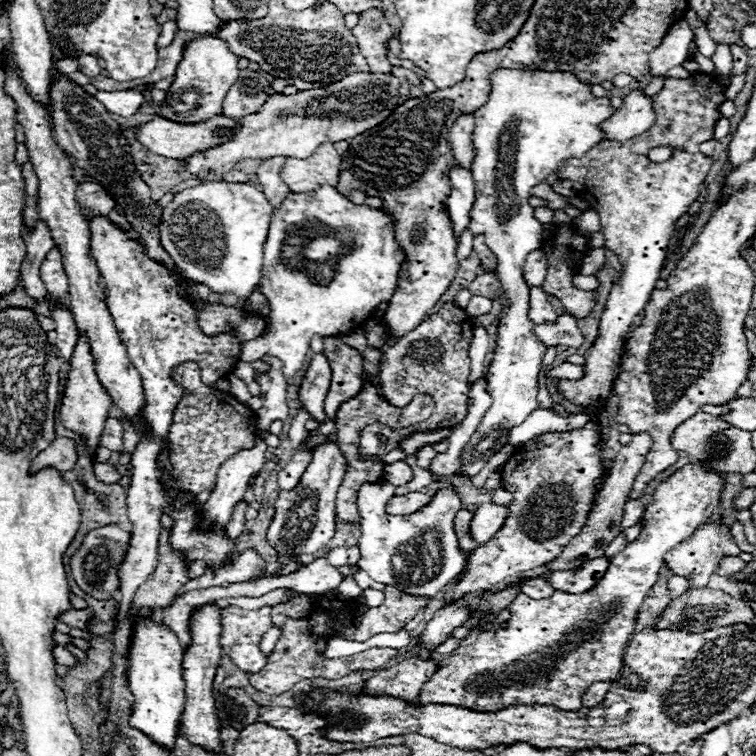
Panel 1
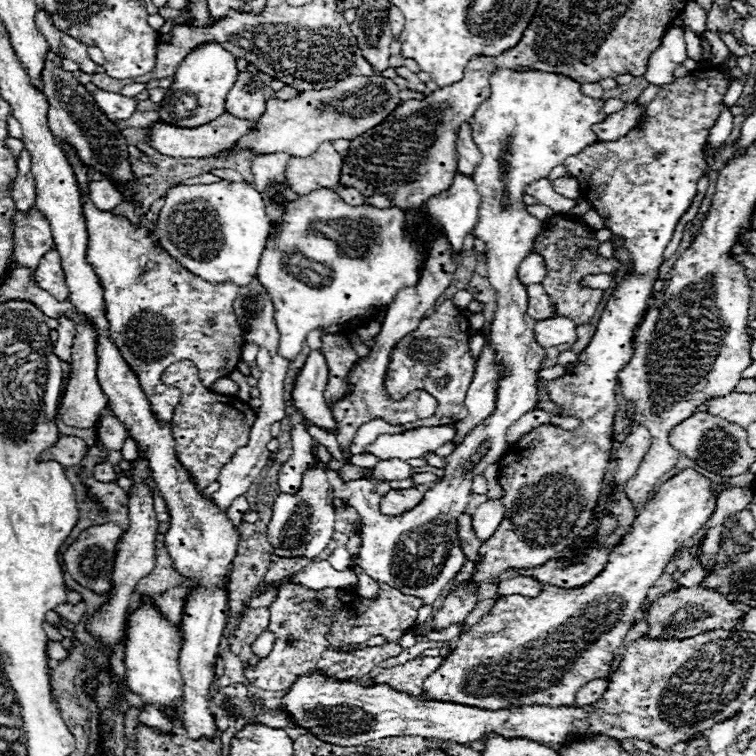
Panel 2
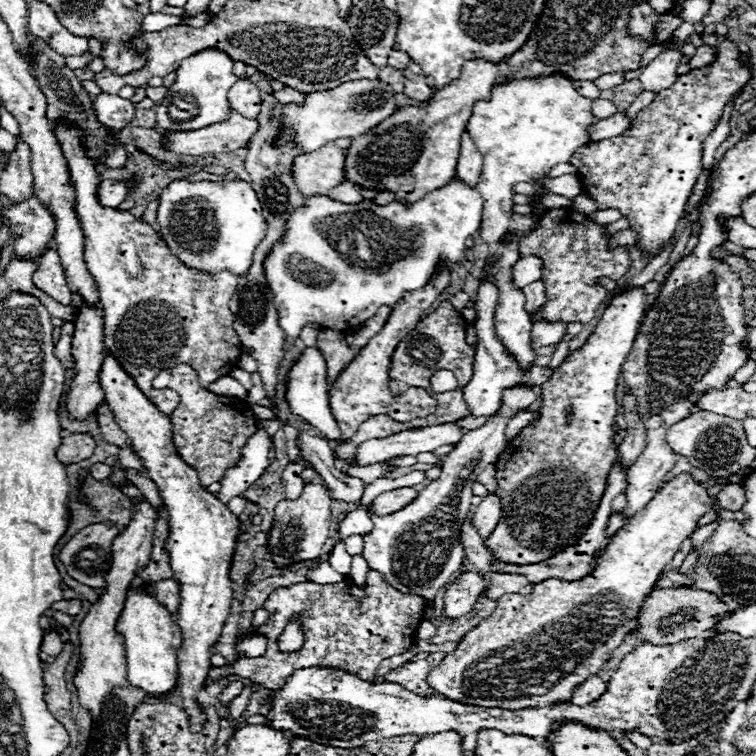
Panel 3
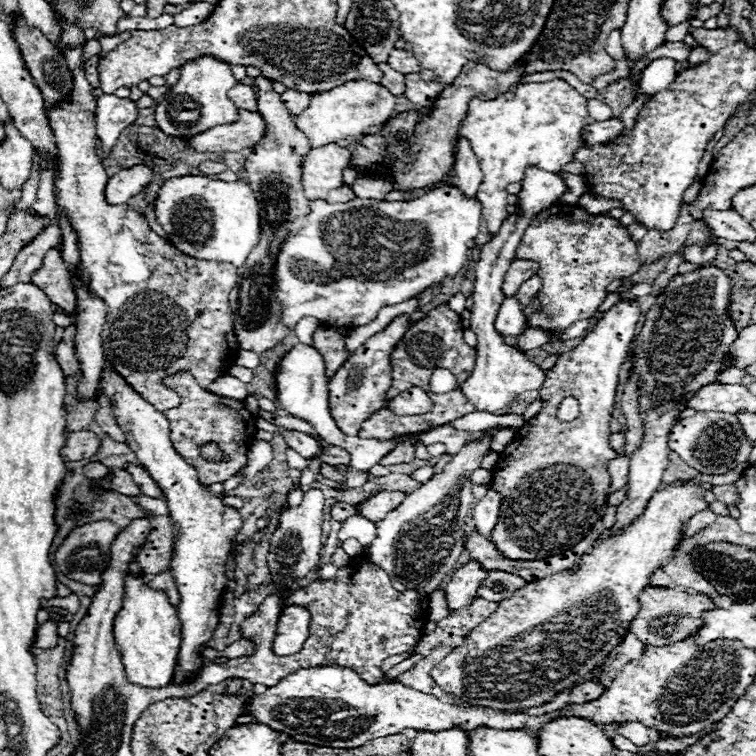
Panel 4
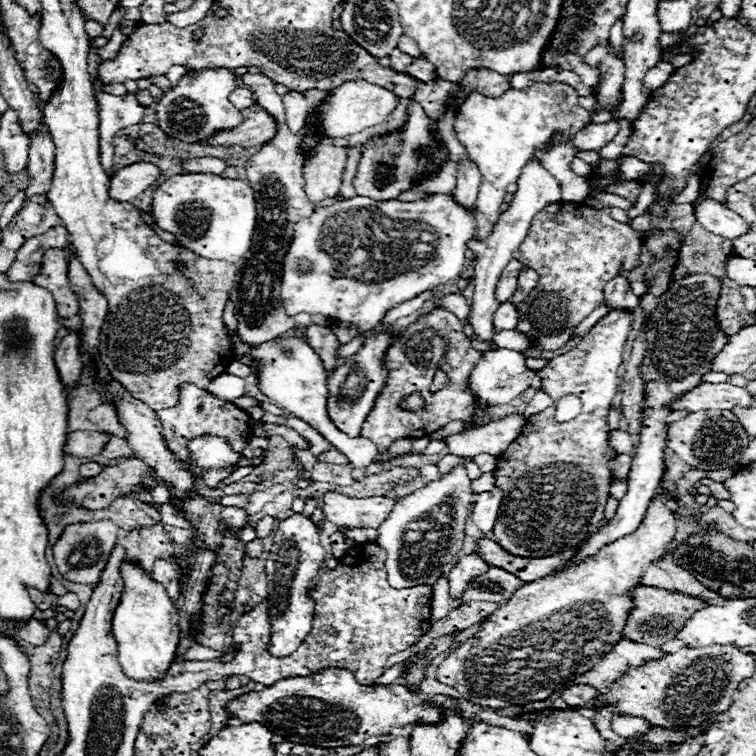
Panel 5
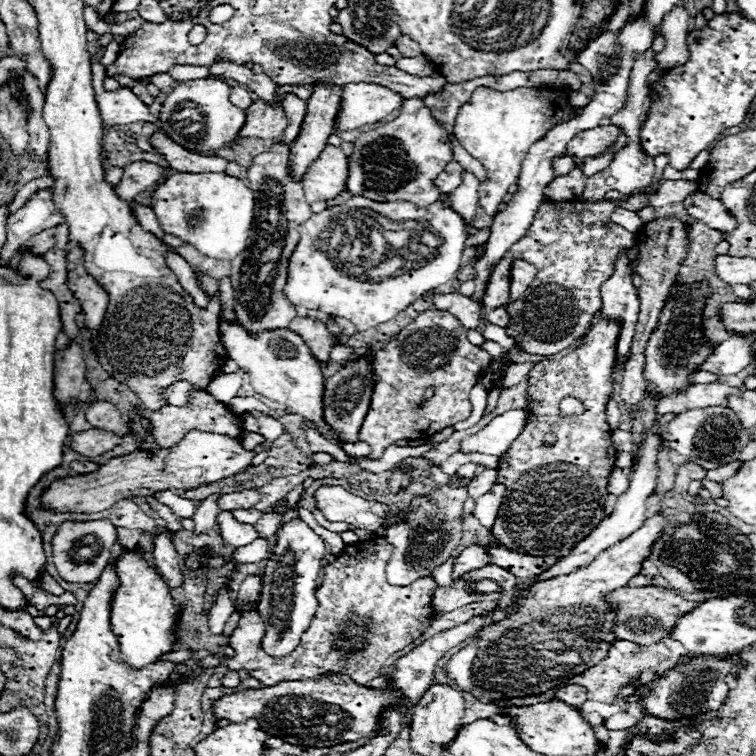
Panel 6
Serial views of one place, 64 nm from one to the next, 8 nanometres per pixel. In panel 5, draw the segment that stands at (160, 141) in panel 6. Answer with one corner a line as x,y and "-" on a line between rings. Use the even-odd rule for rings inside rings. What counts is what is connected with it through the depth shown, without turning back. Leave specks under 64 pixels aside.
194,158
182,164
186,172
202,172
202,174
222,174
226,164
218,158

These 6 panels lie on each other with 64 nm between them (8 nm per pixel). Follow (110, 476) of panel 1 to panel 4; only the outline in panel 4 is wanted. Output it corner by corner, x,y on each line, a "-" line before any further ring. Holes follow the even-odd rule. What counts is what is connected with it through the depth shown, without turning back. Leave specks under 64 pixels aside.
92,462
92,464
84,466
84,474
86,474
88,478
92,478
92,480
100,480
100,478
104,478
108,472
110,472
110,468
104,466
104,464
100,464
100,462

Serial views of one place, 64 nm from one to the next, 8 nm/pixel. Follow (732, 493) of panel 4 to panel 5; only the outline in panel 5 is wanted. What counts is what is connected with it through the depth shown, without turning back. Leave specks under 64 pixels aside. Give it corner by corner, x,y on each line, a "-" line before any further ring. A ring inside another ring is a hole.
704,480
704,486
708,486
710,488
710,492
712,492
712,496
716,498
716,500
730,500
730,492
724,488
724,484
722,482
714,482
714,480

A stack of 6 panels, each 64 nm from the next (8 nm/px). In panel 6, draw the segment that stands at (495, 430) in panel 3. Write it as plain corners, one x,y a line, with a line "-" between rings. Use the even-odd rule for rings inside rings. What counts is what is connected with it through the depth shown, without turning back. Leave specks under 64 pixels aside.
438,484
434,488
432,494
424,494
424,496
416,496
406,510
402,510
402,514
406,516
400,522
394,522
390,526
386,526
386,542
394,546
392,556
388,560
386,566
386,578
390,584
394,586
406,586
412,584
414,580
422,578
422,576
432,576
432,572
442,566
450,556
454,556
460,538
462,538
462,510
464,510
464,502
468,498
468,488
460,486
460,488
450,488
448,484

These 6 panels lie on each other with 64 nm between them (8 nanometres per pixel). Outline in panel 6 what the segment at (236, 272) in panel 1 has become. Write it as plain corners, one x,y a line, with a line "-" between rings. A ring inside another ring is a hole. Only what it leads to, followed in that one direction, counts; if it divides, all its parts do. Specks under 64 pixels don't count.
174,172
152,192
152,204
162,230
192,244
198,252
218,260
234,260
246,250
254,222
254,194
240,180
224,172

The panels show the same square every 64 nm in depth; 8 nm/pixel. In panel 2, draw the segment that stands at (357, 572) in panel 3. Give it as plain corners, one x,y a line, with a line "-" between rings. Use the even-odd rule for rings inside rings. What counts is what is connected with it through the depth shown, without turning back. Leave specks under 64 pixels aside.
362,578
362,582
358,584
358,592
360,592
360,596
364,596
364,598
376,600
376,596
378,596
378,584
376,584
372,578

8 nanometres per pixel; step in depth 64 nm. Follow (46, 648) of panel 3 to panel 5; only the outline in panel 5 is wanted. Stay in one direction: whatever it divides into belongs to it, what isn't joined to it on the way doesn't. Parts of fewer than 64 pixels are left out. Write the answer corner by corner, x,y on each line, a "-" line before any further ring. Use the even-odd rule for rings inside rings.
50,618
50,620
46,620
46,624
38,622
38,620
30,620
28,624
14,628
14,632
16,632
16,638
22,638
22,642
44,644
54,628
58,628
58,622
54,618

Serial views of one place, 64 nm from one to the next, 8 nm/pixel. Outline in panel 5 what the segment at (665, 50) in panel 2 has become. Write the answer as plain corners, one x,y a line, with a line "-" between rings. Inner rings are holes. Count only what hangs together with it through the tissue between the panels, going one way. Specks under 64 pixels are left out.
660,60
654,68
650,68
650,72
646,72
644,76
644,84
650,92
654,92
656,88
662,88
662,84
666,84
666,80
674,74
674,66
670,62

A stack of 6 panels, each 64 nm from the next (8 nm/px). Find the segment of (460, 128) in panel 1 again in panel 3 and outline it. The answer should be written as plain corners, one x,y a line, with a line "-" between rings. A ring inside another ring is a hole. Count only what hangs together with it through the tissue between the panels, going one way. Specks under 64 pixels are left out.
462,132
460,158
458,158
458,164
456,164
456,178
464,180
470,186
476,186
480,170
482,170
482,154
478,152
478,148
470,140
470,136
466,132

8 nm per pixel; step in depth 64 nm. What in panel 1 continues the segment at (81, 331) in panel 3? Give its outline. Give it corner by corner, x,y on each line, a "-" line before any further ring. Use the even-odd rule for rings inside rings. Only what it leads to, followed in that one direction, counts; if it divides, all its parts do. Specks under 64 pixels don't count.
84,336
78,338
78,344
74,348
74,356
70,358
70,374
66,380
66,388
64,388
64,396
62,396
62,406
60,406
60,420
62,426
80,434
82,436
82,444
86,448
88,454
96,454
98,448
98,440
102,436
102,428
108,420
110,414
110,406
112,406
112,398
108,396
106,388
100,384
96,370
94,370
94,360
90,354
90,346
86,342

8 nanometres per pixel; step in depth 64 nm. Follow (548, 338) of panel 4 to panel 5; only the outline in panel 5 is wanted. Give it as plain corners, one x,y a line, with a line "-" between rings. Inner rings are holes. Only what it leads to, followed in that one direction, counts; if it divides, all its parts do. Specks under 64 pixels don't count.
508,330
506,332
496,332
494,340
496,340
496,344
500,348
510,348
510,350
516,350
516,352
532,348
532,340
528,336
524,336
522,332
516,332
516,330
512,330
512,332
508,332

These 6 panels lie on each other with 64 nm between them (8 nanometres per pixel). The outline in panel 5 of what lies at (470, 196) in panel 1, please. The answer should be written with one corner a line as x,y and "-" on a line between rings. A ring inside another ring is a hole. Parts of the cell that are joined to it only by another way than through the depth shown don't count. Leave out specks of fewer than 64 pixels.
430,194
414,202
376,202
354,196
328,208
314,208
310,218
294,224
294,244
284,256
280,296
286,314
322,314
328,320
350,322
360,330
368,330
382,320
388,308
458,278
466,262
466,242
476,232
476,210
460,206
452,194

